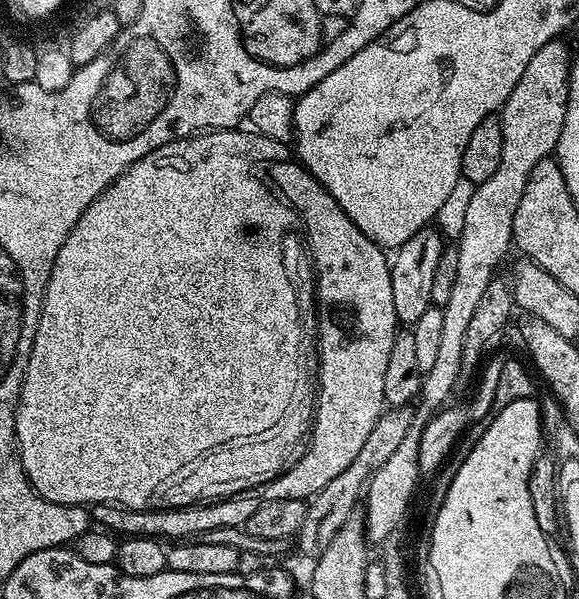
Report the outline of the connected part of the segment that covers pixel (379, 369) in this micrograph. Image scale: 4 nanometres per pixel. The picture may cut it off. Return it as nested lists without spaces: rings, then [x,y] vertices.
[[[276,161],[266,176],[267,182],[282,196],[285,203],[296,212],[306,236],[306,247],[314,264],[314,294],[319,300],[318,307],[318,398],[314,408],[314,422],[310,428],[312,444],[304,447],[304,455],[294,466],[264,484],[244,491],[240,495],[229,495],[226,499],[191,503],[188,507],[161,507],[150,511],[135,511],[129,507],[121,507],[119,503],[97,503],[91,508],[93,524],[99,525],[109,533],[120,537],[141,535],[161,541],[184,541],[198,533],[206,533],[206,529],[222,529],[223,527],[243,528],[246,522],[266,501],[282,501],[283,499],[311,500],[318,494],[358,453],[362,445],[374,429],[374,425],[386,410],[382,384],[386,377],[386,364],[390,362],[390,349],[394,349],[394,337],[398,330],[394,313],[394,285],[392,269],[385,248],[378,246],[330,197],[330,193],[314,176],[298,161]]]

